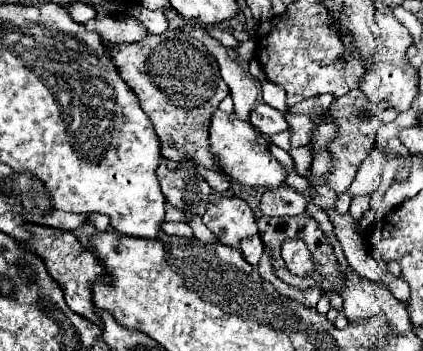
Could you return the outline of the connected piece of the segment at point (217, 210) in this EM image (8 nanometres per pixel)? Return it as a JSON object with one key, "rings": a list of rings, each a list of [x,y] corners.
{"rings":[[[221,194],[215,200],[211,200],[203,216],[203,222],[221,244],[233,248],[239,248],[239,242],[243,238],[257,234],[253,210],[243,198],[237,196]]]}

